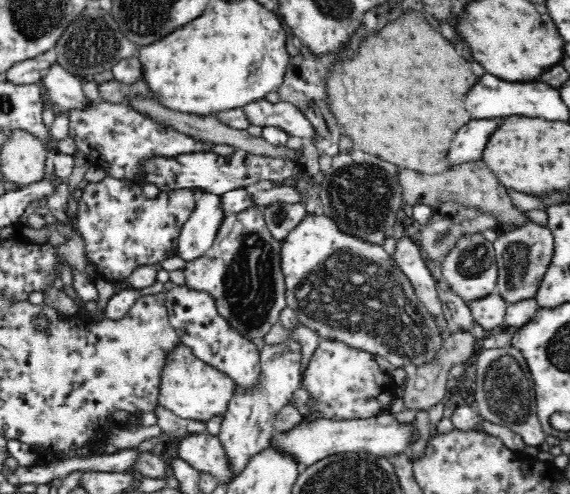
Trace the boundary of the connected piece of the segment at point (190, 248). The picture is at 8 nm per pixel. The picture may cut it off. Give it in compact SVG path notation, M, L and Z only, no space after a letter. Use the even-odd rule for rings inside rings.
M203 194L180 231L177 257L187 262L203 257L213 245L224 216L219 208L219 195Z

